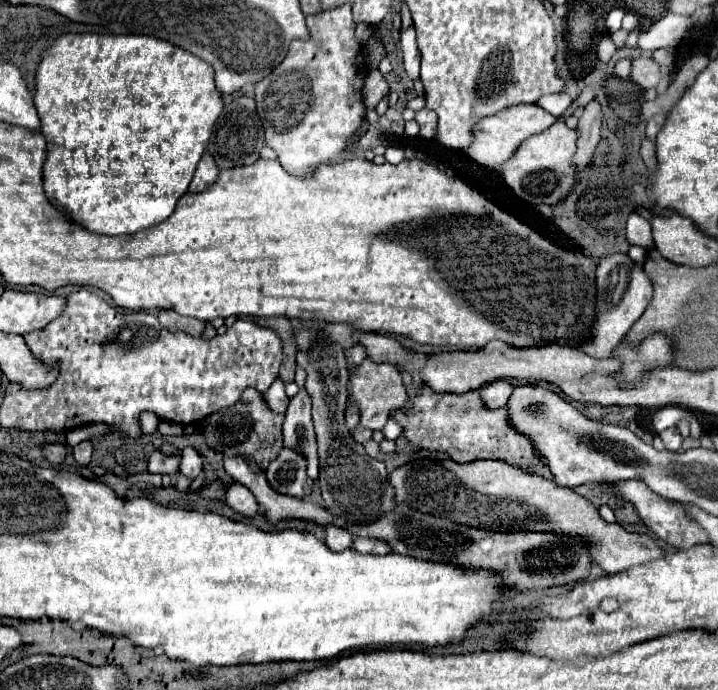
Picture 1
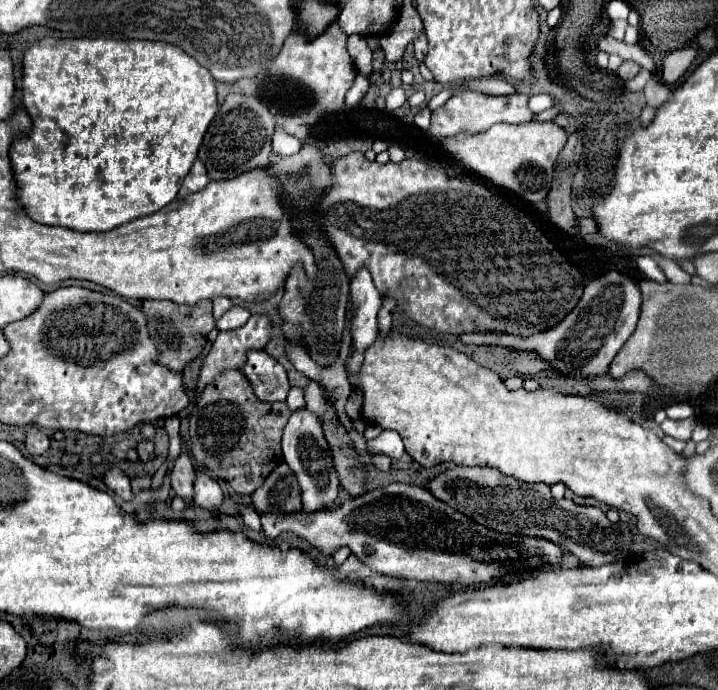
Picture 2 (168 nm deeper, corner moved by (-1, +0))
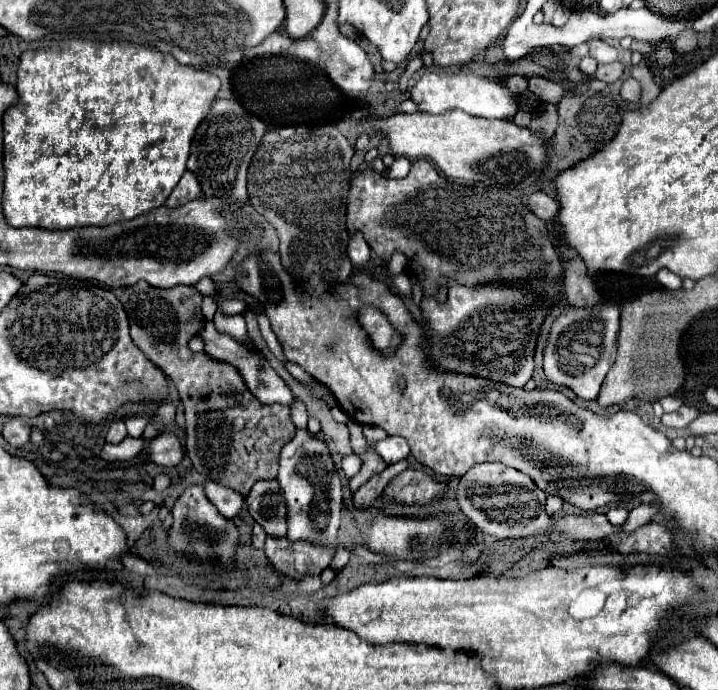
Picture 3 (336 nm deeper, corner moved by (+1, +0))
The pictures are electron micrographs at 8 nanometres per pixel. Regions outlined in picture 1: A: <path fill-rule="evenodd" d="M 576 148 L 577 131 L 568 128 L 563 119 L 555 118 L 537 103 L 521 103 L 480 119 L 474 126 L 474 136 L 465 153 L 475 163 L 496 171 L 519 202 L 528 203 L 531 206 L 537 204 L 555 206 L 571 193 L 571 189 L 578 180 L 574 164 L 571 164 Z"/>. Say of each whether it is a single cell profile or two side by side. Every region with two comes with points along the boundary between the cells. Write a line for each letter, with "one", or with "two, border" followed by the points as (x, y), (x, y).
A: two, border (558, 119), (541, 131), (529, 135), (514, 150), (513, 154), (495, 170)

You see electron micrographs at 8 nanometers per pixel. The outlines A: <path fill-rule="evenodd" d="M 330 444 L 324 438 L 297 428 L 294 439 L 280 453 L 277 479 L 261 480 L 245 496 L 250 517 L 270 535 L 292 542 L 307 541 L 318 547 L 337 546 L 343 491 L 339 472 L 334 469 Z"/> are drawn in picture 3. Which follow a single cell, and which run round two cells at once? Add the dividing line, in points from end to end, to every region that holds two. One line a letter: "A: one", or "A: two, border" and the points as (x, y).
A: two, border (277, 479), (276, 481), (283, 495), (285, 506), (285, 538)

